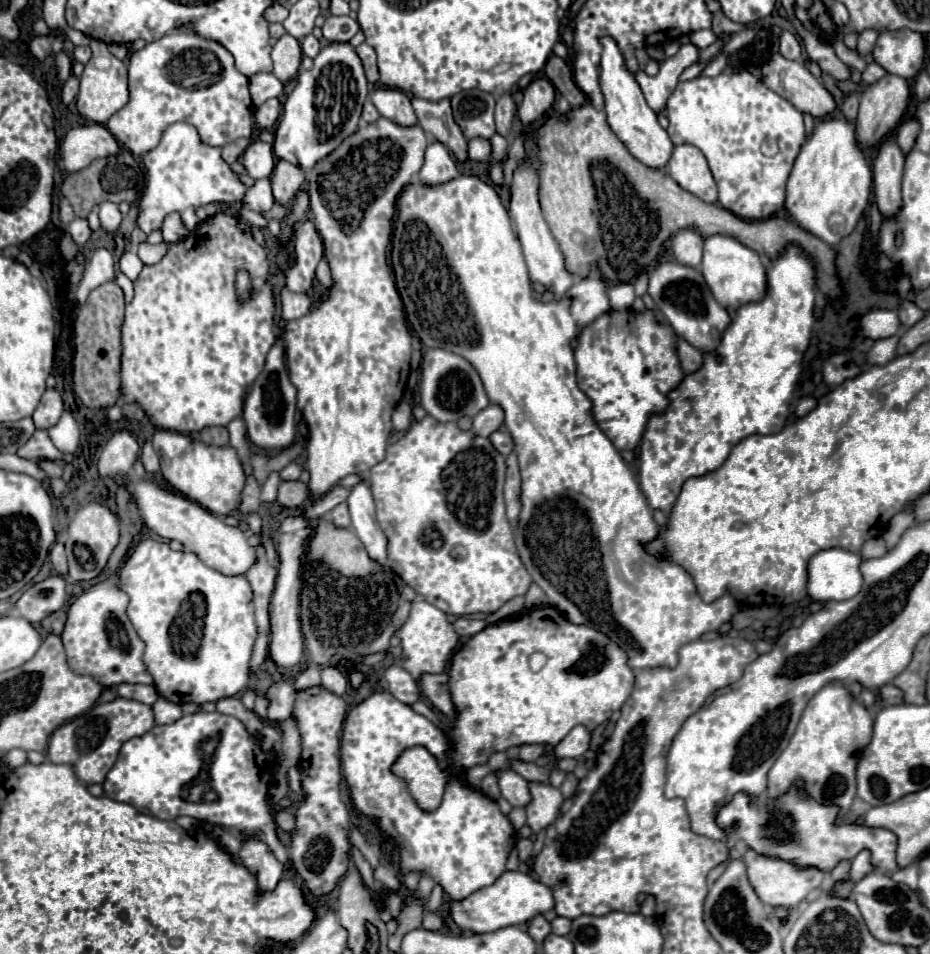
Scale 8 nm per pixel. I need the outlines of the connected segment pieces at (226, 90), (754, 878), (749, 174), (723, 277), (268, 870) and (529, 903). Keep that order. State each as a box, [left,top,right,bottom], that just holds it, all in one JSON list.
[[106,31,254,157],[744,849,830,911],[666,69,806,219],[702,235,766,311],[238,837,284,891],[450,871,554,933]]

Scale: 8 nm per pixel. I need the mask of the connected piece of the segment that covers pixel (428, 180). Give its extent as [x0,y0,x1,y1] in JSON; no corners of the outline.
[418,141,460,187]

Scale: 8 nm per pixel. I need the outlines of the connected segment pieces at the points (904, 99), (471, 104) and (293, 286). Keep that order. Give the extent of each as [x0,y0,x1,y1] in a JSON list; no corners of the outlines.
[[856,73,910,149],[450,89,496,139],[286,221,324,293]]

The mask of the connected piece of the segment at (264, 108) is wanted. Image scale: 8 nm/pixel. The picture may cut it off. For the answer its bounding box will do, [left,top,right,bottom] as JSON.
[256,99,280,129]

